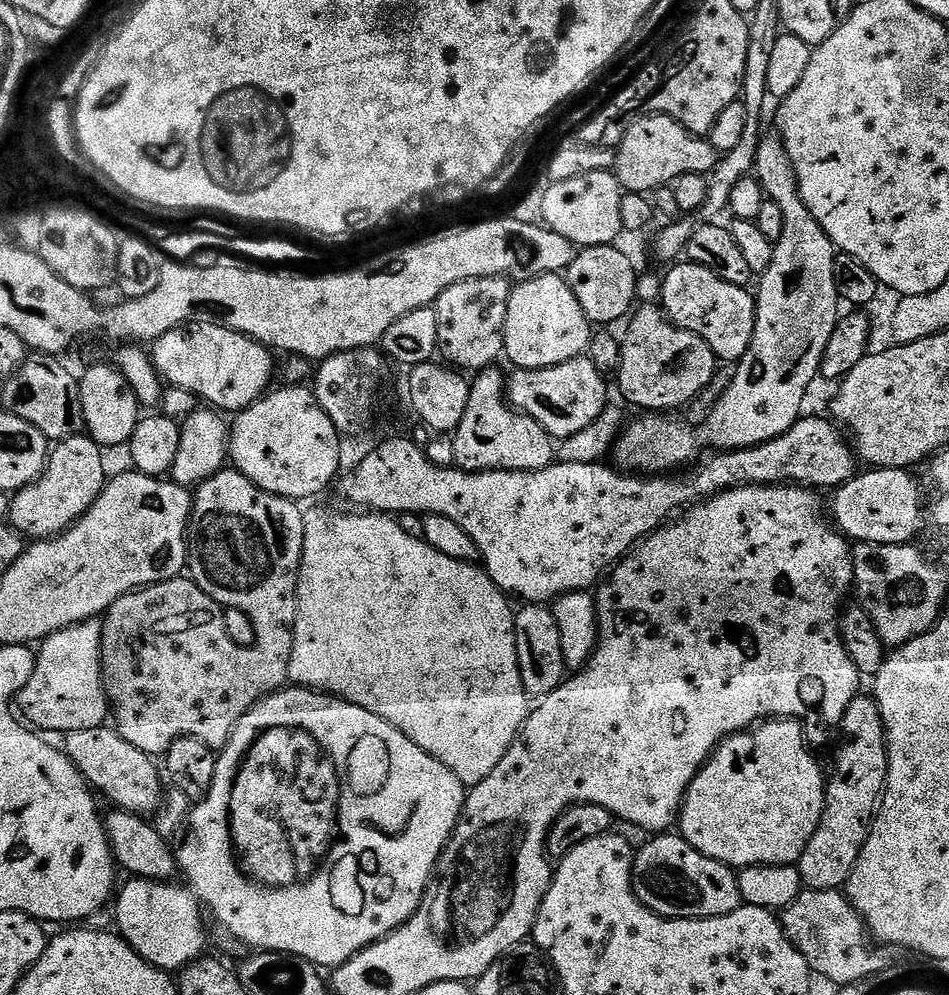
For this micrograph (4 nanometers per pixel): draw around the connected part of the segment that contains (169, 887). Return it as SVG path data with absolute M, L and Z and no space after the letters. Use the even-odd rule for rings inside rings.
M139 878L127 882L129 884L119 889L114 900L114 928L143 960L164 972L176 974L187 964L193 964L205 955L204 920L200 917L200 908L195 898L186 889L175 888L172 882Z

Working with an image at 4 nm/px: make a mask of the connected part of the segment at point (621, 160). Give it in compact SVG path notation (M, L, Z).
M647 116L638 118L626 138L622 138L615 149L614 175L625 192L652 194L658 188L671 185L680 176L711 174L716 168L718 153L711 139L688 132L669 116Z

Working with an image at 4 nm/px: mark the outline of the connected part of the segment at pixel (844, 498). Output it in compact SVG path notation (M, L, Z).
M872 468L861 471L850 482L835 489L836 496L830 500L830 516L835 527L849 541L856 544L906 544L911 545L912 540L920 532L924 520L926 524L926 496L920 493L920 484L906 468Z

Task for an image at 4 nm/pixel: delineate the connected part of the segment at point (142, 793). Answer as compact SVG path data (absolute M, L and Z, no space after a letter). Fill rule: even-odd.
M101 726L90 730L74 730L63 737L62 750L78 766L78 770L89 785L101 797L112 803L119 811L132 812L136 816L151 817L151 812L160 808L164 800L164 784L160 781L157 761L138 746L130 746L126 738L116 732L115 727Z

